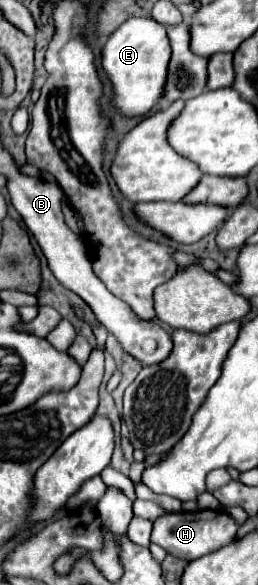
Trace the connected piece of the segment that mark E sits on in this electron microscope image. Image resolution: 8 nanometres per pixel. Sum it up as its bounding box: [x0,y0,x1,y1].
[102,17,170,117]

